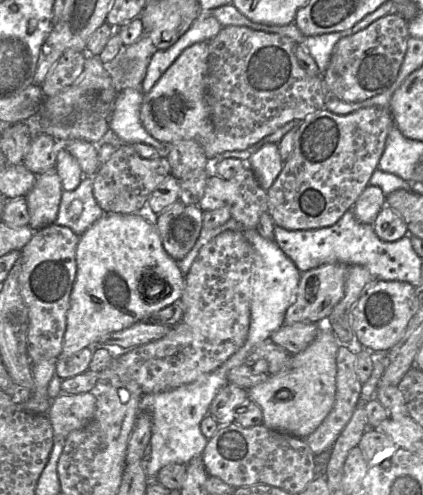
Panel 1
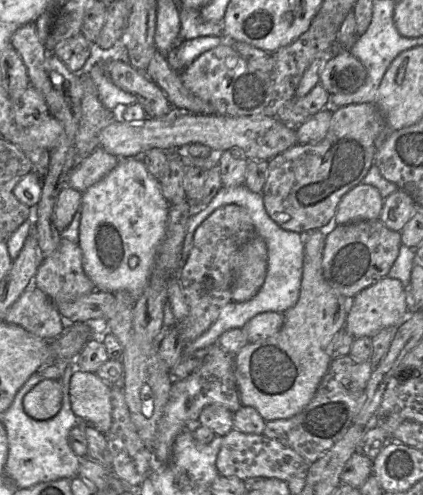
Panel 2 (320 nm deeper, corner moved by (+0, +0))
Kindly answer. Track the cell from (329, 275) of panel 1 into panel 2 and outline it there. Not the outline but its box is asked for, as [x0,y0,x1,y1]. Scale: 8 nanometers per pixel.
[323,220,401,299]

